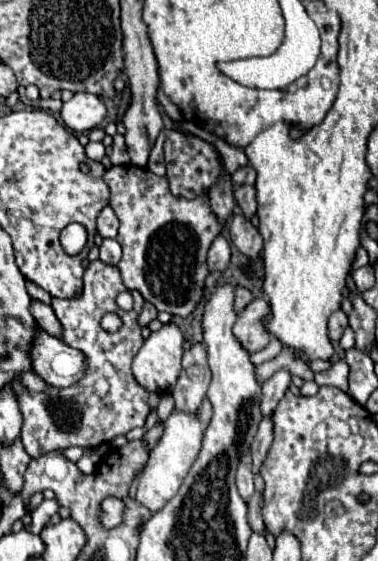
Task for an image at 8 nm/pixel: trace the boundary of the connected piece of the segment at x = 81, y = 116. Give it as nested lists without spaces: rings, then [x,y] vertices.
[[[79,92],[69,102],[63,102],[61,120],[75,132],[89,132],[103,122],[105,112],[105,104],[99,96]]]

